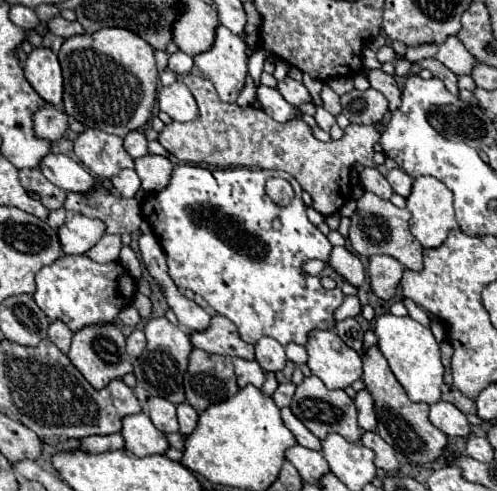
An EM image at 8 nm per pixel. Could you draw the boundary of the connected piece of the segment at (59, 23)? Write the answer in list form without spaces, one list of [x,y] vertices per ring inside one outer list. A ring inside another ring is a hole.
[[[53,17],[53,19],[49,19],[49,31],[51,33],[55,33],[55,35],[59,35],[59,37],[73,37],[73,35],[81,35],[83,33],[83,27],[77,23],[77,21],[67,21],[67,19],[63,19],[63,17]]]

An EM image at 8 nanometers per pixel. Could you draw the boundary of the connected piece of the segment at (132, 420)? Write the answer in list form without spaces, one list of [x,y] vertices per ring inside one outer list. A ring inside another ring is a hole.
[[[145,413],[127,415],[123,419],[121,435],[125,439],[125,449],[137,457],[147,457],[167,451],[165,433],[161,433]]]

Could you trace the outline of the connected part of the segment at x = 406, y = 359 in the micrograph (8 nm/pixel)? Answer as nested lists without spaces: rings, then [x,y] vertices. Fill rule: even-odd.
[[[385,313],[375,321],[375,333],[379,337],[377,347],[385,355],[393,375],[403,385],[409,399],[415,401],[415,403],[423,401],[427,405],[439,401],[441,399],[441,385],[443,385],[445,367],[441,363],[439,343],[435,341],[431,329],[427,329],[421,323],[413,321],[409,315],[407,317],[395,317],[391,313]]]

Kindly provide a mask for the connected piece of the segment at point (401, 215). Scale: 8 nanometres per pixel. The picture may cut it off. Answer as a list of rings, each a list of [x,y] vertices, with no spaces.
[[[365,191],[363,197],[357,199],[357,209],[351,215],[351,227],[349,227],[351,247],[363,257],[391,255],[407,269],[421,271],[423,269],[423,247],[411,235],[409,219],[411,219],[411,213],[407,209],[399,209],[391,201],[385,201],[377,197],[375,193]]]

